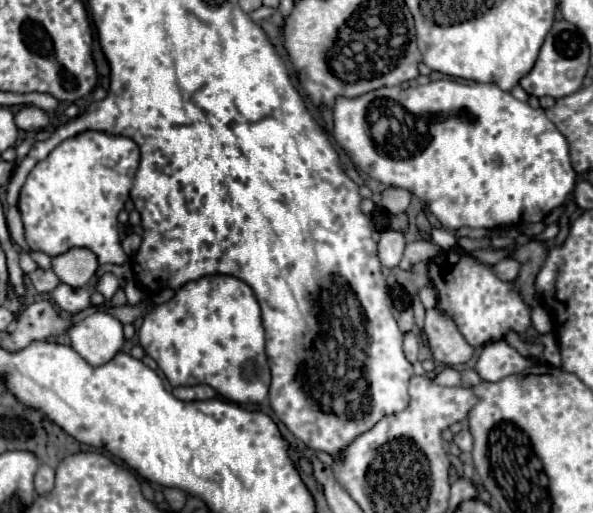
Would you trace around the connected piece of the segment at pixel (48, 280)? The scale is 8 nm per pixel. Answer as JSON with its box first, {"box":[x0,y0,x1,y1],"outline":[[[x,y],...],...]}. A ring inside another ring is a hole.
{"box":[29,268,59,292],"outline":[[[37,268],[35,272],[29,274],[33,286],[37,288],[37,292],[51,292],[57,284],[59,284],[59,278],[53,274],[53,270],[41,270]]]}

